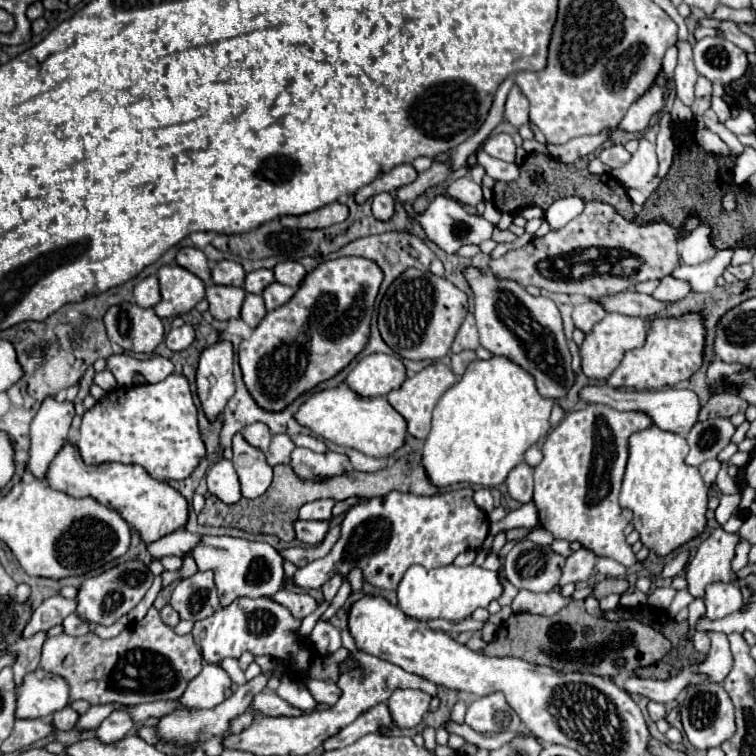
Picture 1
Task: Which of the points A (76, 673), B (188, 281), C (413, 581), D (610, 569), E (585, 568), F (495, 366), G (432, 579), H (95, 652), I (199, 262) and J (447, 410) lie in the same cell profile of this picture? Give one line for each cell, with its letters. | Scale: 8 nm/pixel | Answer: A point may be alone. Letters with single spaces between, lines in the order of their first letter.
A H
B
C G
D
E
F J
I

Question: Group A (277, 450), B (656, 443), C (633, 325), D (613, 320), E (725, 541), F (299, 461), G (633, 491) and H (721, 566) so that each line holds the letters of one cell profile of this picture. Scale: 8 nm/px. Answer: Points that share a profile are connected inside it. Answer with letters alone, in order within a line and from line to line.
A
B G
C D
E H
F

